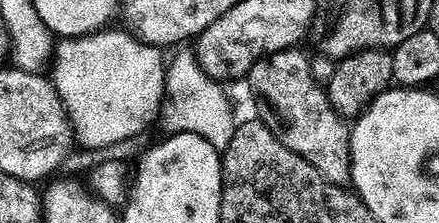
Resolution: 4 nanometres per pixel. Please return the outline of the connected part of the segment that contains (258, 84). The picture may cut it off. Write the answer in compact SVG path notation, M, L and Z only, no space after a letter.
M299 49L270 52L256 60L255 64L247 70L245 83L251 86L251 91L255 94L255 107L259 110L256 111L258 118L262 119L264 125L275 134L277 141L281 141L281 145L305 157L305 161L309 161L309 165L313 165L313 169L317 169L317 173L321 173L330 183L343 185L350 180L348 124L344 116L340 115L329 101L324 84L313 77L311 60L306 54L303 56Z

